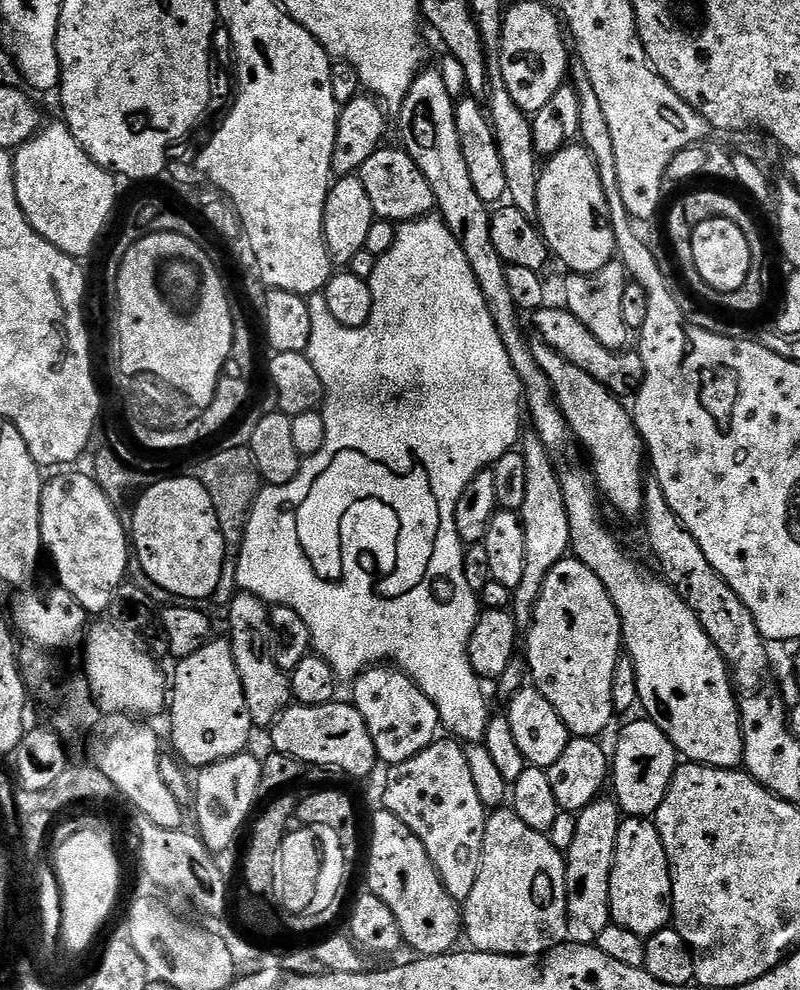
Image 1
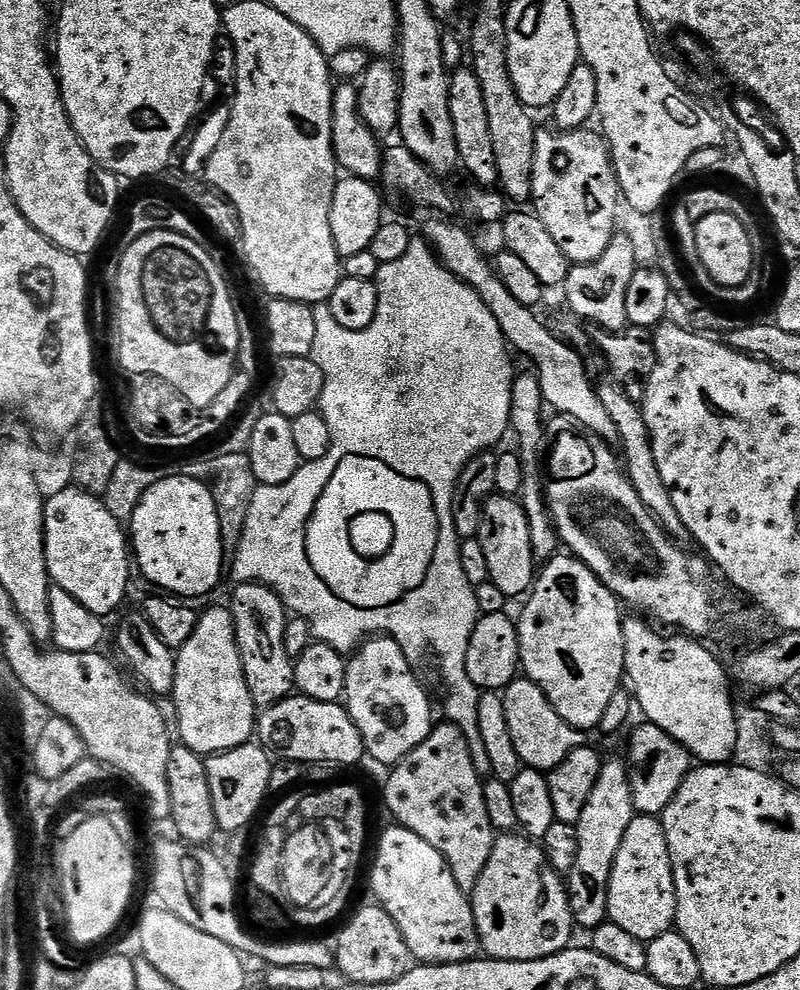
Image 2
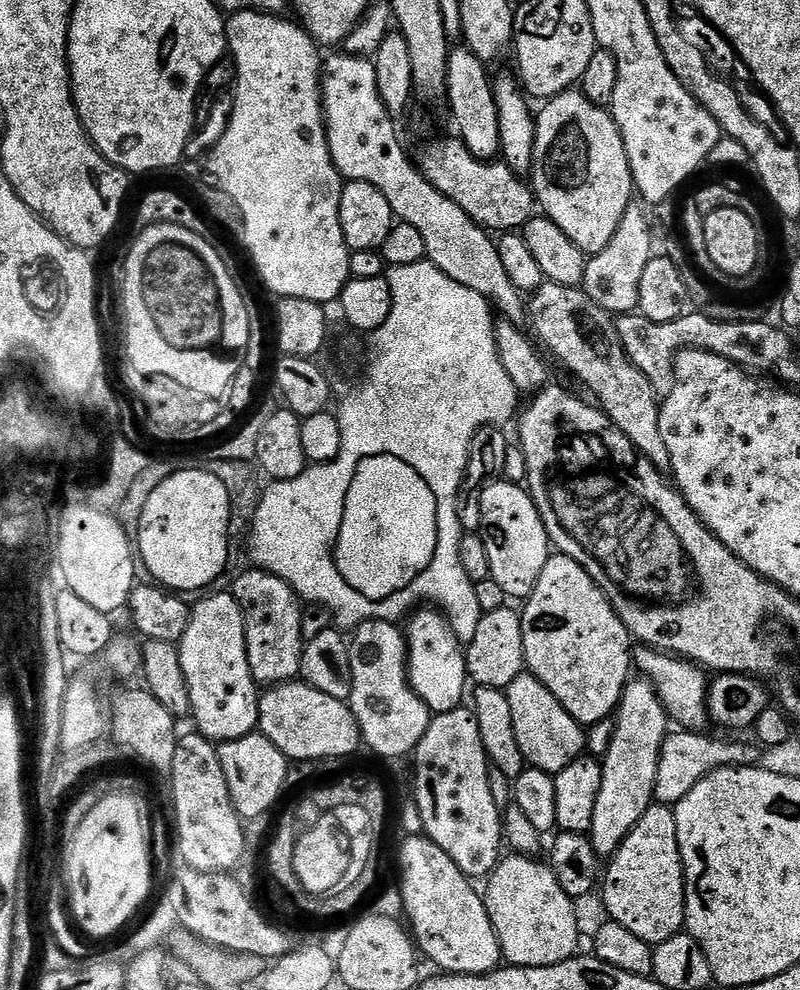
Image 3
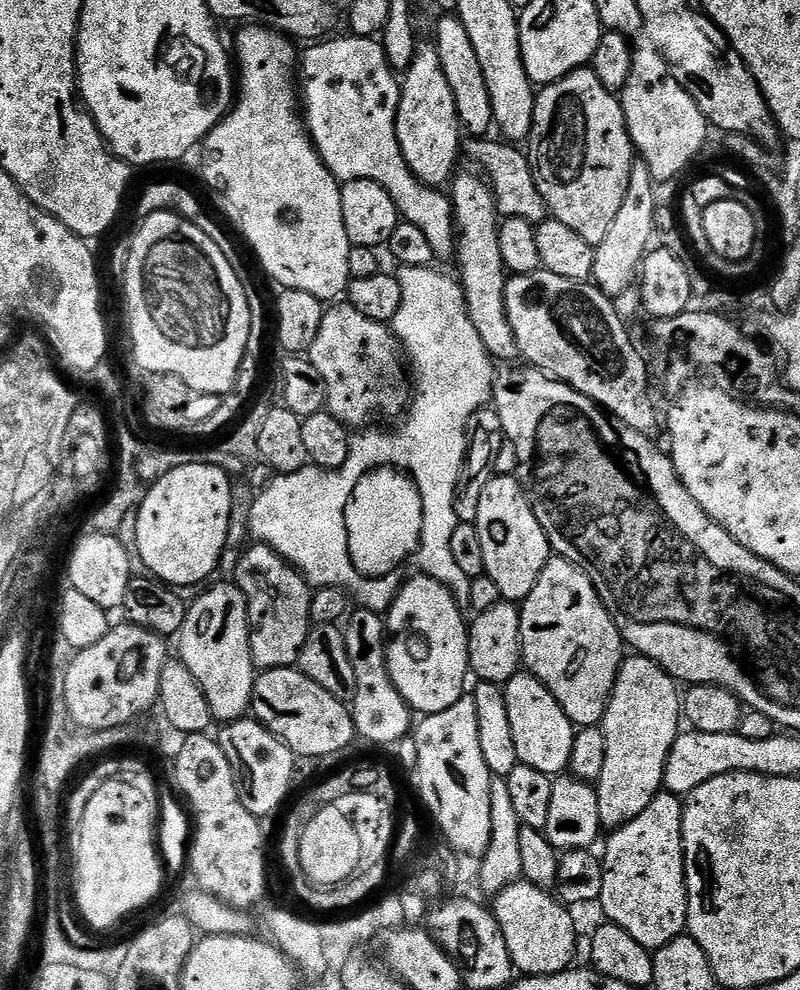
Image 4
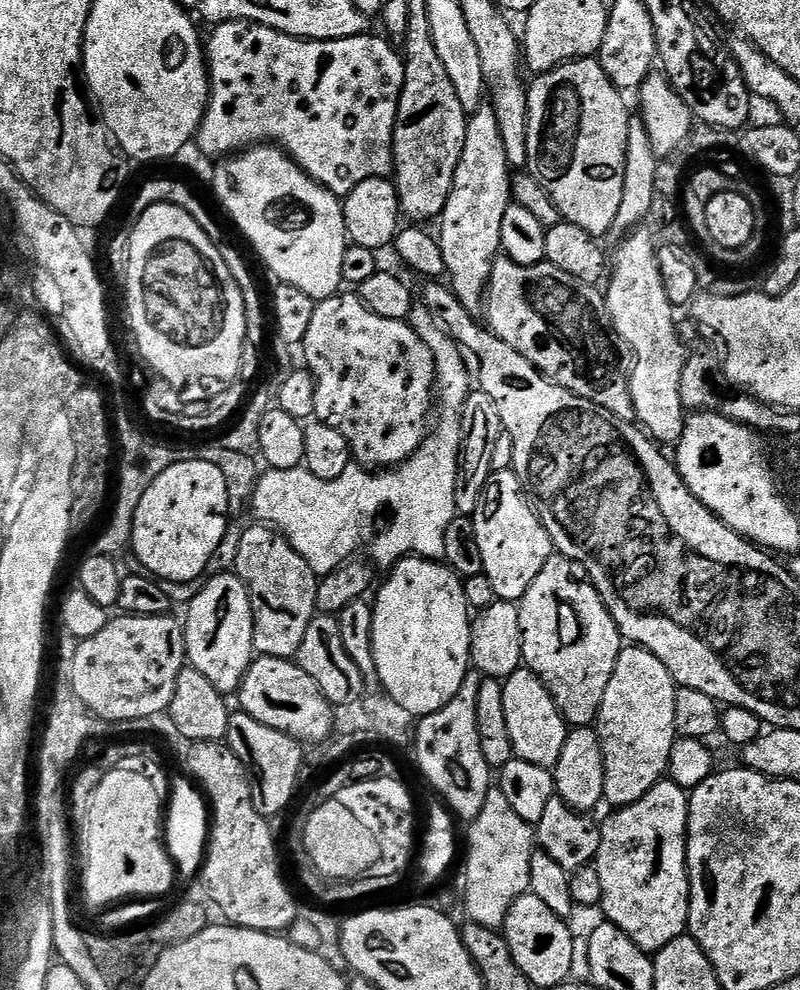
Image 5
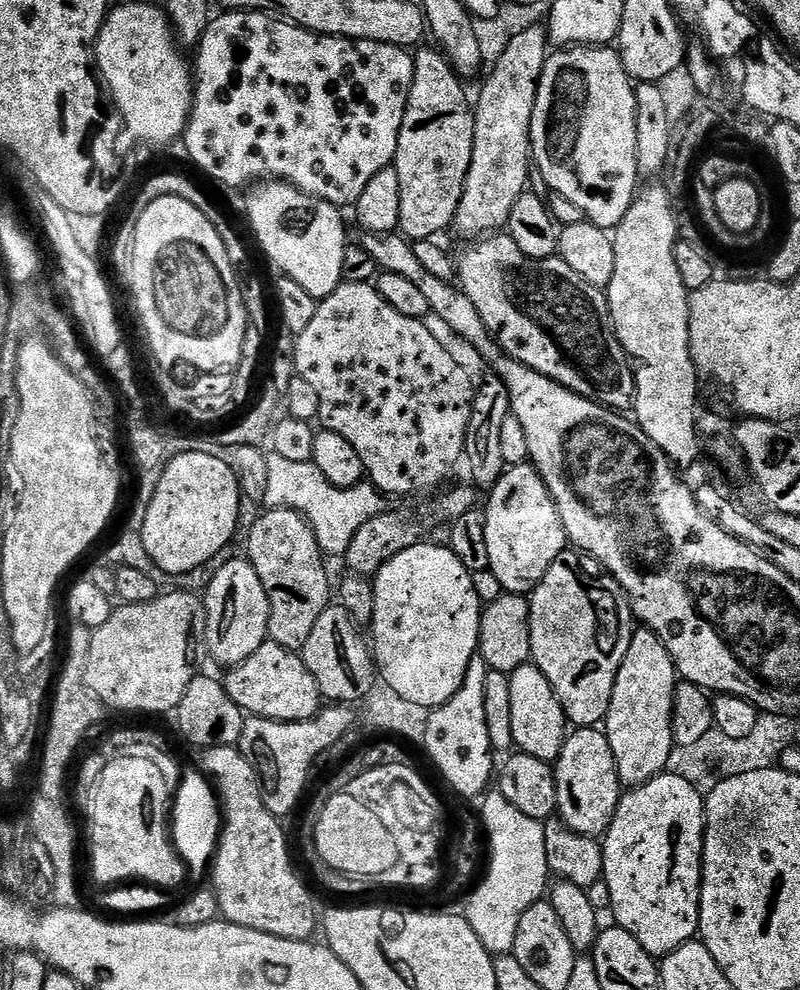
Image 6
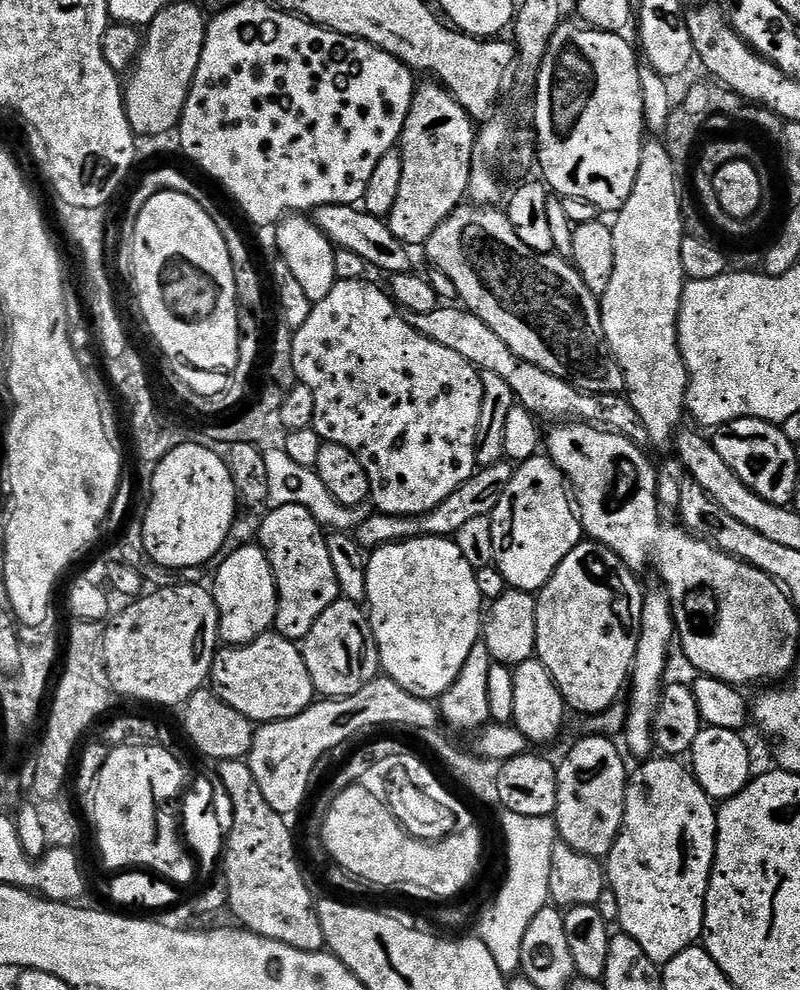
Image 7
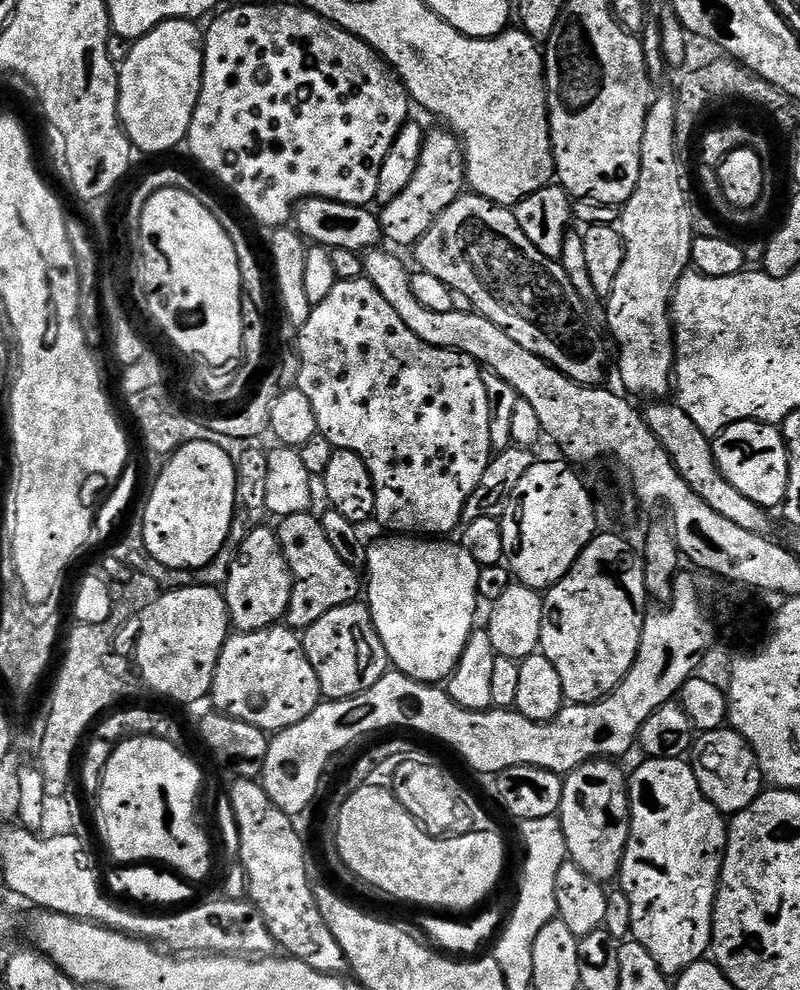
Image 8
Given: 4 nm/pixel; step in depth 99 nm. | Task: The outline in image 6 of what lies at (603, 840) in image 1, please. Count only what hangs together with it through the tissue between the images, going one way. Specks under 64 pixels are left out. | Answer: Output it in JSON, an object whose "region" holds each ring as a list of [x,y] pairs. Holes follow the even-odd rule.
{"region":[[[639,627],[632,633],[630,650],[626,650],[626,658],[622,658],[622,666],[618,670],[618,678],[614,682],[614,694],[610,698],[610,710],[602,721],[602,731],[610,742],[610,750],[614,750],[614,762],[618,770],[618,778],[625,789],[637,788],[661,775],[666,769],[667,759],[673,748],[672,742],[672,707],[674,706],[674,690],[678,683],[678,673],[666,646],[648,628]]]}

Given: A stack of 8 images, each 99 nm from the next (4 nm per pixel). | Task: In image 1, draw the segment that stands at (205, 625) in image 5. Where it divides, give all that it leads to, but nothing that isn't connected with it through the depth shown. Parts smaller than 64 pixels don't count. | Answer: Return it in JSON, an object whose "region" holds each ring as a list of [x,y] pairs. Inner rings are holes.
{"region":[[[213,638],[202,646],[202,650],[194,650],[194,654],[179,661],[175,667],[176,673],[170,676],[171,751],[192,770],[241,755],[247,749],[244,747],[254,725],[229,641]]]}

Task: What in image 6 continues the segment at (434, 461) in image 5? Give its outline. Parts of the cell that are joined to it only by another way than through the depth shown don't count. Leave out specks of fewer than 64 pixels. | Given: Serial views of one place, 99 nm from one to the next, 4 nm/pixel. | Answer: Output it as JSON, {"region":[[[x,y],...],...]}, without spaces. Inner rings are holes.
{"region":[[[274,454],[267,459],[269,478],[264,504],[268,508],[289,508],[300,513],[312,527],[321,553],[328,555],[329,552],[336,558],[343,557],[354,534],[358,534],[358,526],[385,511],[385,497],[370,482],[355,484],[353,488],[330,486],[330,482],[322,478],[322,470],[318,470],[314,463],[289,462],[286,458],[278,458]]]}

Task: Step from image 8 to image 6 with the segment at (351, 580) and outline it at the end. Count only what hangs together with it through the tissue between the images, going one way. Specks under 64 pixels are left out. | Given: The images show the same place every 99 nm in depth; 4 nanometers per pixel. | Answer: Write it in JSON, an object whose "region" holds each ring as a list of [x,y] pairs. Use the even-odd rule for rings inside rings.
{"region":[[[268,508],[261,511],[254,526],[251,527],[249,540],[246,543],[246,559],[258,574],[262,586],[266,590],[270,612],[268,622],[268,640],[271,643],[299,653],[303,649],[306,638],[310,638],[310,630],[314,630],[314,622],[330,607],[328,600],[328,576],[324,573],[322,553],[318,546],[312,527],[300,513],[289,508]]]}

